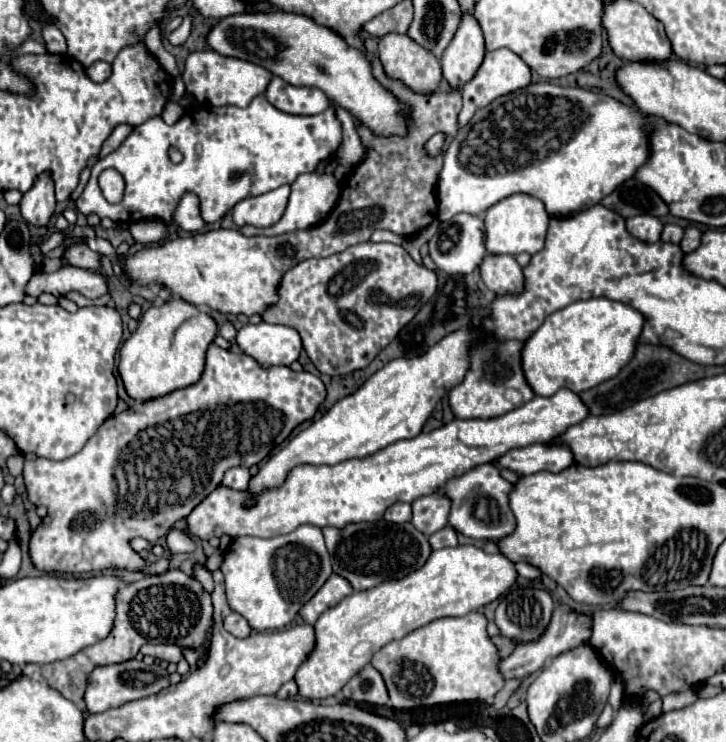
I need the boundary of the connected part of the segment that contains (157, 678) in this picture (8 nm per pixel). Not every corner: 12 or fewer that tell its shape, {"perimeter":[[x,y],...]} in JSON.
{"perimeter":[[130,659],[88,677],[90,713],[170,687],[162,665]]}

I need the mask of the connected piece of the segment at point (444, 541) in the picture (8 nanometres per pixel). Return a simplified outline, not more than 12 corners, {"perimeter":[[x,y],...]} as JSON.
{"perimeter":[[452,525],[428,537],[434,551],[442,547],[456,547],[458,533]]}

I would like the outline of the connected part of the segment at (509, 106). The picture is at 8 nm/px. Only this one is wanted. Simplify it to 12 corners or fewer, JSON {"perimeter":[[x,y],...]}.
{"perimeter":[[536,83],[458,129],[438,219],[514,193],[550,217],[648,159],[650,119]]}

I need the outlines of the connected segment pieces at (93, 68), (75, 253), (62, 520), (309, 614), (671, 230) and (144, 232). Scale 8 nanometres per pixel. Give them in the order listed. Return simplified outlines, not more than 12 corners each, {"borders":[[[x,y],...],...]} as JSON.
{"borders":[[[96,61],[90,65],[88,77],[96,83],[110,77],[110,63]],[[72,245],[64,257],[74,267],[98,269],[100,255],[88,245]],[[212,343],[198,383],[24,461],[32,563],[144,569],[326,387]],[[334,575],[300,609],[314,625],[326,609],[354,591],[344,577]],[[664,225],[662,241],[680,243],[682,227]],[[160,219],[136,221],[130,233],[138,243],[158,243],[168,225]]]}

